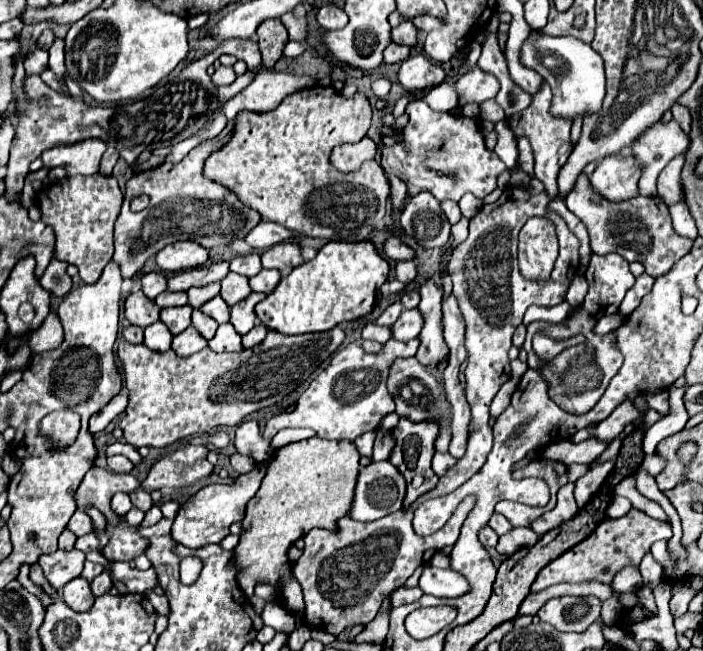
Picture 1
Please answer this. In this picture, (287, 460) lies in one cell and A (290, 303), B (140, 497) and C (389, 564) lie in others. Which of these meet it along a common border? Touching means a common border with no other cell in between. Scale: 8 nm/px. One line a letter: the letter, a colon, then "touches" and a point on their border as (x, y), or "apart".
A: apart
B: apart
C: touches (300, 587)

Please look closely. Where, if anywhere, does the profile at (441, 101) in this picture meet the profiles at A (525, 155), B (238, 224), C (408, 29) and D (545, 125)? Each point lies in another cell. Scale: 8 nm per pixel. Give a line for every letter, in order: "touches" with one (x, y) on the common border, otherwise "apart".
A: apart
B: apart
C: apart
D: apart

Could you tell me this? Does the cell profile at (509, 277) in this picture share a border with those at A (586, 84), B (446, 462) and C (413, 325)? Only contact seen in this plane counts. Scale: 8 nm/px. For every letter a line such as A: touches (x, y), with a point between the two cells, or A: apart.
A: apart
B: touches (449, 469)
C: apart

